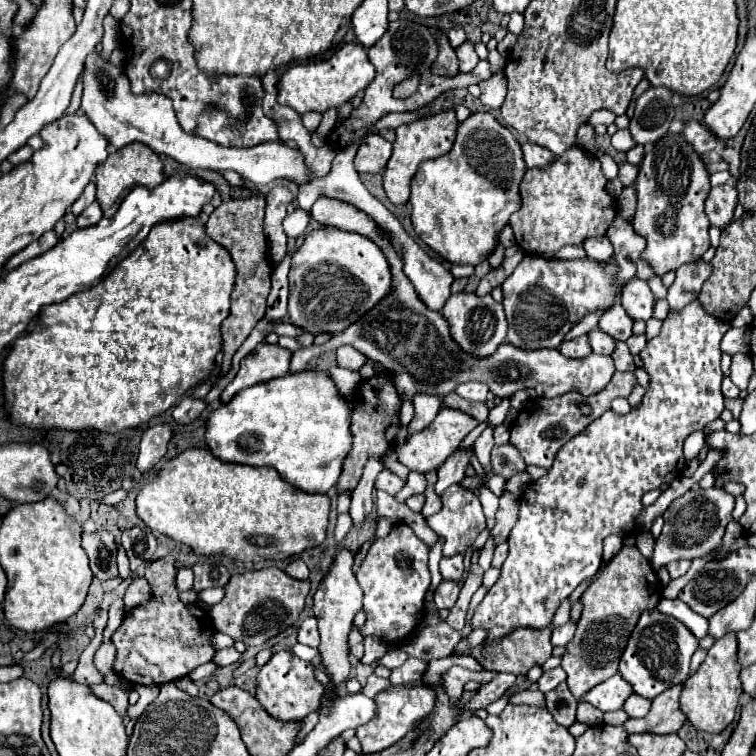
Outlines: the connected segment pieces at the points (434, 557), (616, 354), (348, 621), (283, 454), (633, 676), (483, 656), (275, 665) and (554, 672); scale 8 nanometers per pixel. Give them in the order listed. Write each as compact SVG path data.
M439 537L437 543L435 543L435 545L431 547L431 551L429 551L429 571L431 571L431 577L433 577L433 583L431 583L429 591L435 591L435 589L439 587L439 583L443 581L443 577L441 573L439 573L439 561L443 559L441 547L443 547L443 541L441 541L441 537Z
M617 341L615 343L615 351L613 351L613 361L615 361L615 367L619 369L619 371L633 371L635 369L635 363L633 363L633 355L629 353L629 349L627 349L627 345L625 343L621 343L621 341Z
M345 547L335 557L335 561L329 567L327 575L319 583L317 593L315 593L315 605L313 605L313 613L315 613L315 619L319 623L319 633L321 633L319 651L321 651L323 663L327 665L327 673L331 677L331 685L333 687L339 685L341 681L345 681L349 677L349 671L351 671L351 665L347 661L347 655L349 655L347 635L351 631L355 613L363 607L361 605L361 597L363 597L361 585L357 583L357 577L353 573L353 553Z
M321 371L287 373L273 381L237 393L229 403L211 411L205 439L221 461L273 467L297 489L327 493L341 475L341 465L351 449L351 407L339 395L331 377Z
M657 609L645 611L639 617L637 627L633 629L627 649L621 655L619 671L625 681L629 681L637 695L645 699L655 699L665 689L681 685L689 677L691 657L699 647L699 639L675 617L663 615Z
M553 627L545 629L521 629L513 631L499 643L481 643L471 651L471 655L487 671L507 671L513 675L525 675L531 667L543 665L551 655L549 637Z
M291 651L275 653L261 667L261 671L257 675L257 699L259 699L259 703L269 711L269 715L273 715L281 721L303 719L305 715L317 711L323 691L325 691L325 687L315 677L315 665L299 659Z
M561 667L543 671L543 677L537 681L539 691L541 691L541 693L549 693L549 691L553 691L561 681L565 681L565 677L567 677L567 675L565 675L565 671L563 671Z

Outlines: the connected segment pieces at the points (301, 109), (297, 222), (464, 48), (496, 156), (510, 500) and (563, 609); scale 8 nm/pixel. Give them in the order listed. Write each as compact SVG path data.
M345 43L329 61L295 65L283 73L277 83L279 103L293 107L299 115L307 111L325 113L331 107L341 107L361 89L365 89L375 77L375 69L367 59L367 51L361 43Z
M295 209L285 217L283 229L285 229L287 237L299 237L305 231L307 223L309 223L309 213L303 209Z
M465 41L463 45L457 47L457 57L459 57L459 71L471 71L479 63L473 43L469 43L469 41Z
M487 111L471 113L463 123L459 123L453 149L439 159L429 159L421 163L411 181L409 203L415 233L421 237L423 243L427 243L449 263L479 265L495 249L497 237L501 229L509 223L511 213L515 213L521 207L519 183L525 171L527 167L523 161L521 145L517 143L513 133Z
M505 491L499 497L499 511L495 515L495 527L493 527L493 537L495 543L505 543L509 537L509 531L513 529L513 525L517 523L517 513L519 513L519 497L515 493Z
M565 599L565 601L563 601L563 603L560 605L559 609L557 609L552 620L552 624L555 628L564 625L570 620L571 607L572 603L570 599Z

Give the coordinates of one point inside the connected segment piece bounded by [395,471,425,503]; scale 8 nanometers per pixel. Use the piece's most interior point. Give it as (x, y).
(415, 482)

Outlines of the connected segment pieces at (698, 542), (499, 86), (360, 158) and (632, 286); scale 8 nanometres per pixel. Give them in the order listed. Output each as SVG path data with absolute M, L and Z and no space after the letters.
M717 487L705 491L703 489L687 491L685 495L675 499L663 513L665 525L655 543L651 567L657 571L661 565L667 565L671 561L683 561L683 559L693 561L697 557L709 555L721 543L725 527L731 521L733 505L735 505L735 497Z
M503 73L491 75L491 79L481 83L479 89L481 89L481 97L479 97L481 103L491 109L499 109L503 105L505 95L507 95L507 79Z
M369 135L355 155L355 169L359 173L379 173L391 157L391 143L381 135Z
M633 277L633 281L627 281L621 291L621 303L633 319L647 321L653 317L655 297L653 297L647 281L641 281L637 277Z

